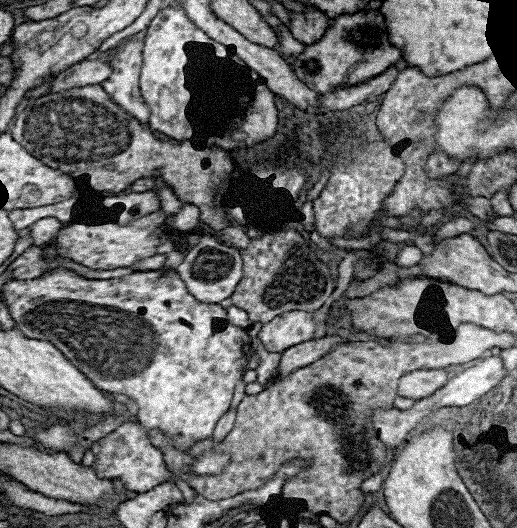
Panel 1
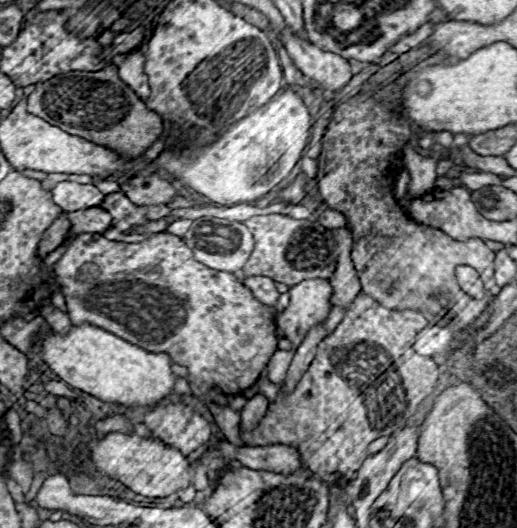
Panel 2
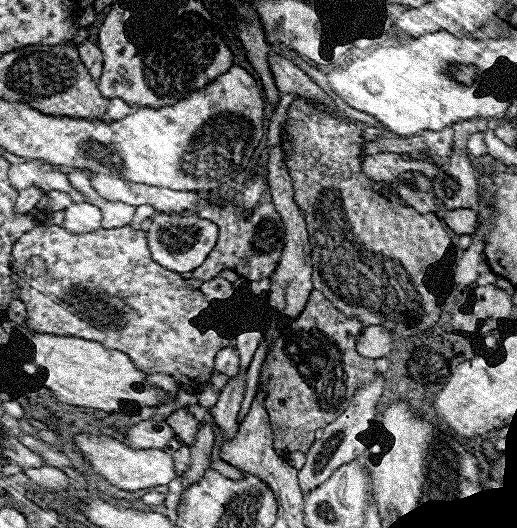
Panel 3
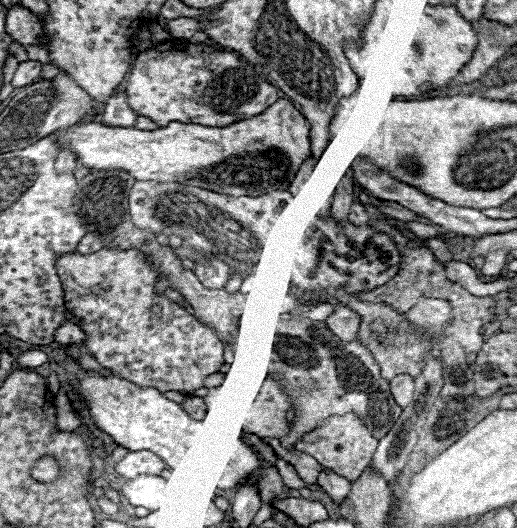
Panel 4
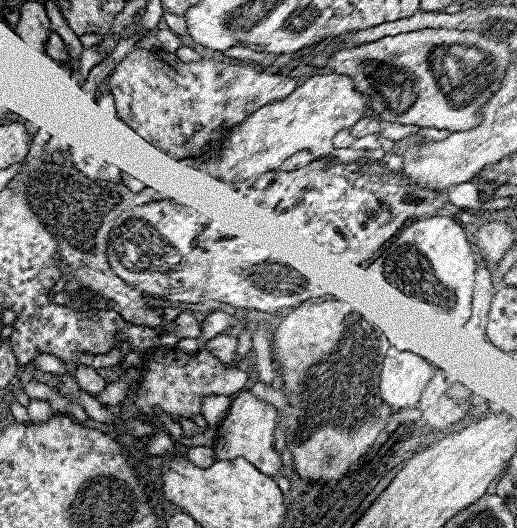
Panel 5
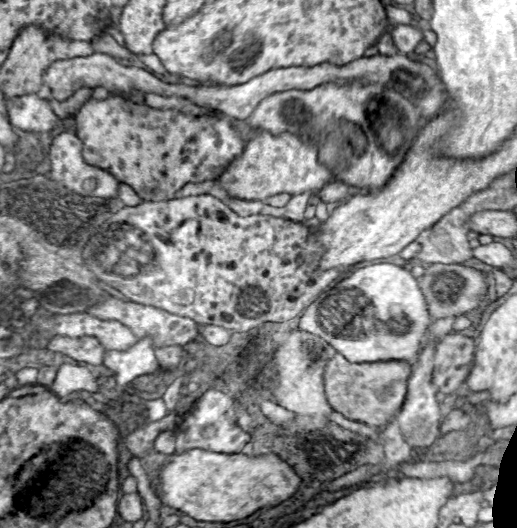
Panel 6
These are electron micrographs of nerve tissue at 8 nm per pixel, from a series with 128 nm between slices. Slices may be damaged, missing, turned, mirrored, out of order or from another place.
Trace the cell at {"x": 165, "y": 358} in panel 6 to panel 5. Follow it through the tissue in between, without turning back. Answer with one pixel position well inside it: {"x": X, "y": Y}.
{"x": 224, "y": 346}

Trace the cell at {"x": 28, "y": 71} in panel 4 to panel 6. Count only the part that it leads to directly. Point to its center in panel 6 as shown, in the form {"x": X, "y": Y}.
{"x": 32, "y": 113}

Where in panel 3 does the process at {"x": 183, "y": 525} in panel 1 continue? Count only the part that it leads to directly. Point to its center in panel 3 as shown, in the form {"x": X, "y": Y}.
{"x": 230, "y": 521}

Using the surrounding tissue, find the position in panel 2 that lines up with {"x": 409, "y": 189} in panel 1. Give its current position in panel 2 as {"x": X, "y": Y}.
{"x": 410, "y": 147}

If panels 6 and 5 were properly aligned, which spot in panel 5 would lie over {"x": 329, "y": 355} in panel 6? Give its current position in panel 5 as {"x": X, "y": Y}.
{"x": 381, "y": 345}

